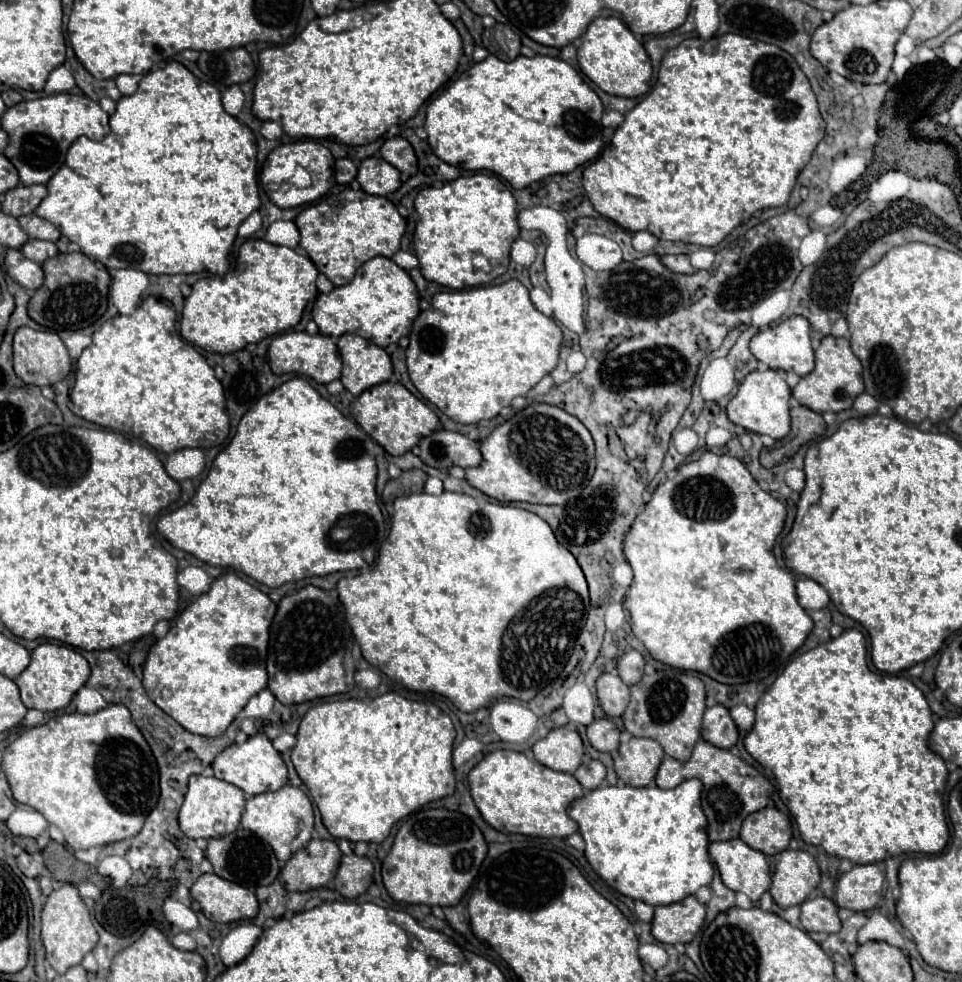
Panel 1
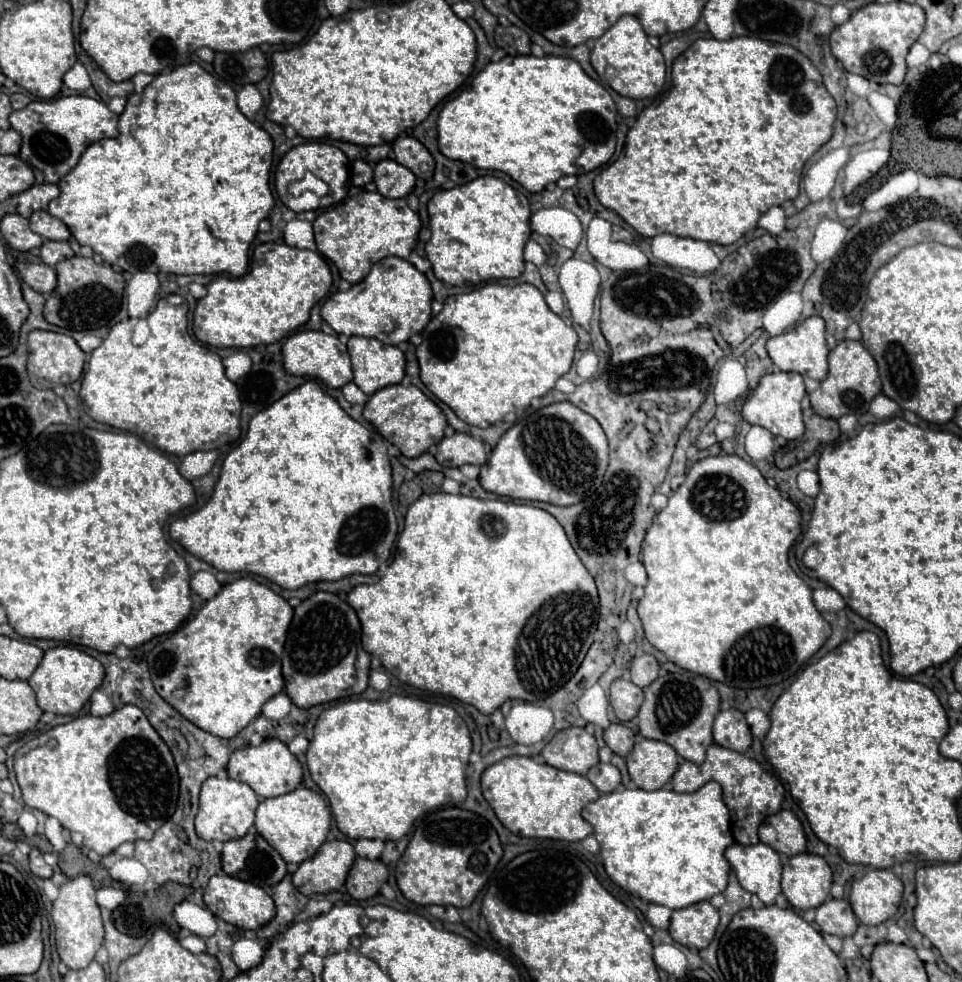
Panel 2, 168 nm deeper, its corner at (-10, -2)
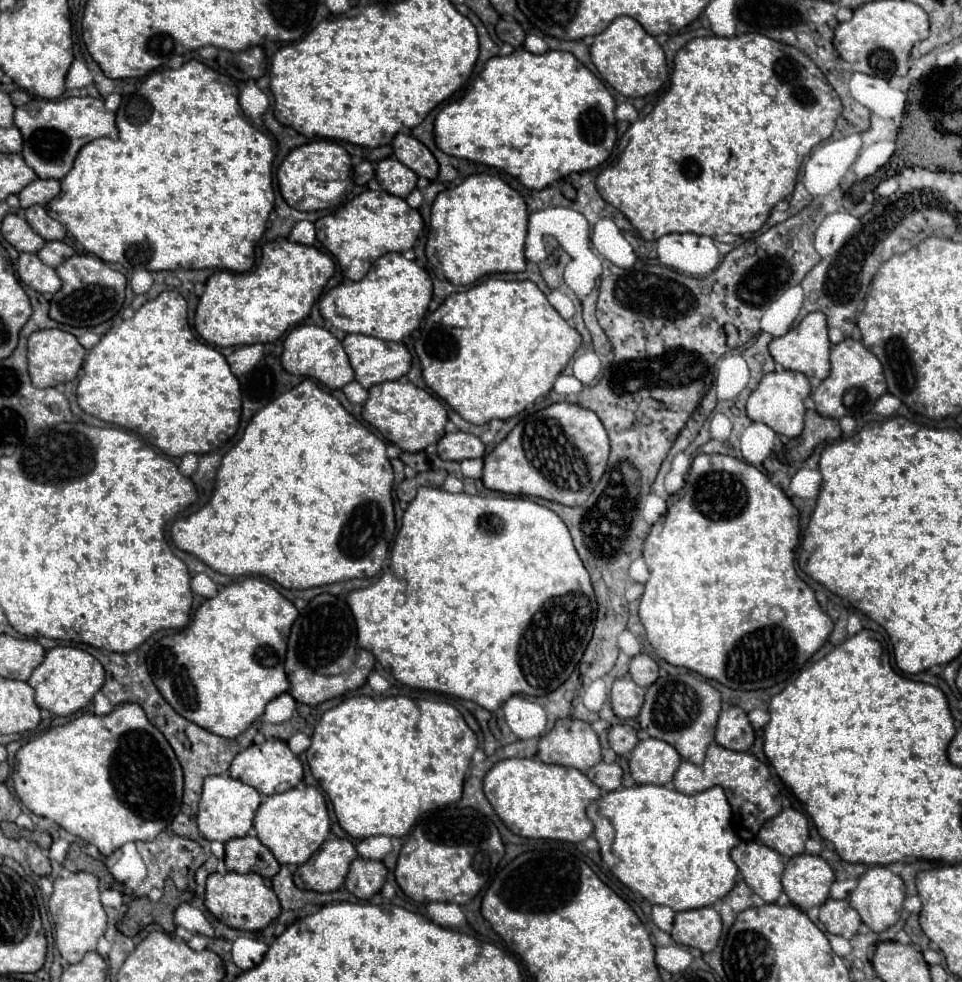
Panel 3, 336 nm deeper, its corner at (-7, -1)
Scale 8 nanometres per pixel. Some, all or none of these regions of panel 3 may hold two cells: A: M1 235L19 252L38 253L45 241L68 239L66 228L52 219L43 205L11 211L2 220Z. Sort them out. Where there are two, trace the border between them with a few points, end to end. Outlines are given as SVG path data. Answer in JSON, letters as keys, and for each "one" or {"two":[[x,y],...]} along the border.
{"A":{"two":[[22,211],[21,213],[26,222],[45,240]]}}

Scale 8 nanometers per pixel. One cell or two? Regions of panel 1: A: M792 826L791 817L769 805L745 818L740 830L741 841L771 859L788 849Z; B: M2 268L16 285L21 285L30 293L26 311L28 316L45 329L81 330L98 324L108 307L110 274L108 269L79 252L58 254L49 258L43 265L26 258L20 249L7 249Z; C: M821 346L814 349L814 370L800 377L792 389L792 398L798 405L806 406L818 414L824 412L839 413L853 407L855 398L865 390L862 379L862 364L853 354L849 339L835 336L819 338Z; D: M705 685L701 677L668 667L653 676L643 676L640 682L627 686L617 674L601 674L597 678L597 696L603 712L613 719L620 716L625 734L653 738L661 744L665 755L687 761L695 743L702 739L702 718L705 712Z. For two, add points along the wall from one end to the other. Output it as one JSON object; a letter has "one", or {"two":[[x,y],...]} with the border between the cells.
{"A":"one","B":{"two":[[42,265],[43,282],[31,294]]},"C":"one","D":{"two":[[630,687],[629,700],[621,714],[622,716]]}}

